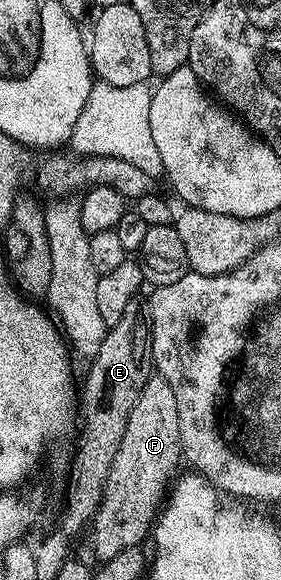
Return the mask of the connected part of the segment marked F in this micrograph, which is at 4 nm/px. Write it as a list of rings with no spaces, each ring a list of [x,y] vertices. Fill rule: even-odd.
[[[154,374],[143,390],[139,390],[135,406],[131,406],[127,430],[123,430],[123,442],[119,442],[115,462],[111,462],[111,470],[107,474],[101,505],[91,521],[93,548],[97,551],[98,561],[104,562],[115,558],[115,554],[123,550],[137,548],[144,536],[146,539],[166,495],[169,478],[182,460],[175,390],[171,390],[171,382],[167,382],[167,378]]]

